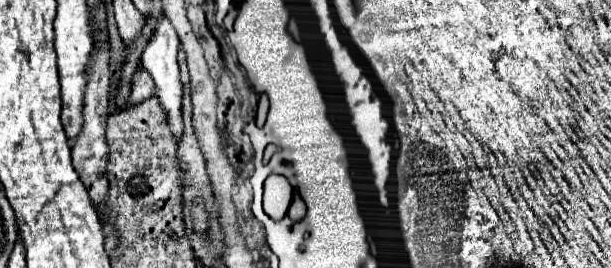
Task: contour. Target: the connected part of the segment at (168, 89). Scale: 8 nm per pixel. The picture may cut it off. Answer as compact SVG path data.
M158 16L156 18L156 28L152 38L148 40L144 52L142 52L142 66L152 74L154 84L156 84L156 96L162 102L166 114L168 114L168 122L170 128L174 132L174 136L180 140L182 134L182 114L180 114L180 100L182 100L182 82L180 82L180 72L178 72L178 62L176 62L176 54L178 54L178 36L174 32L174 26L170 24L170 20L166 16Z

